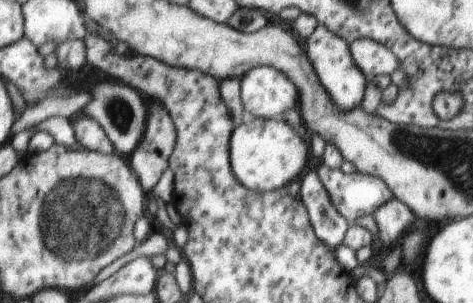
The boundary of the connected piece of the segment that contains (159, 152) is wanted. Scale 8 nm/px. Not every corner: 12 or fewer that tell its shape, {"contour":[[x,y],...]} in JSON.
{"contour":[[148,101],[142,139],[128,156],[150,194],[168,167],[176,129],[160,103]]}

